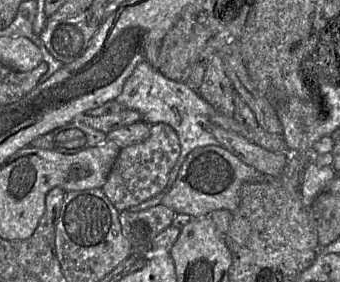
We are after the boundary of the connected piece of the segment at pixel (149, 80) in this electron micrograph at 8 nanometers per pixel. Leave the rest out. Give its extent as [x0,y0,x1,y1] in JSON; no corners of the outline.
[116,61,219,212]

